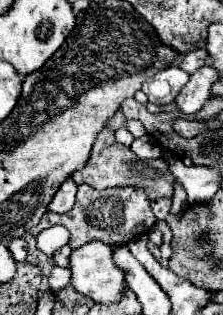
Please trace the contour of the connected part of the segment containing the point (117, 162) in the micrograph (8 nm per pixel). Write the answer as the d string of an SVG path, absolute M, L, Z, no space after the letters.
M105 128L99 134L99 138L93 146L93 154L89 158L89 166L85 166L77 174L73 174L73 178L77 184L89 184L95 190L105 190L111 186L137 186L137 188L143 188L151 200L171 198L173 186L175 186L175 176L173 174L169 176L169 166L165 160L161 160L161 158L157 158L157 160L137 158L131 152L131 148L117 146L113 142L113 132L109 128Z

